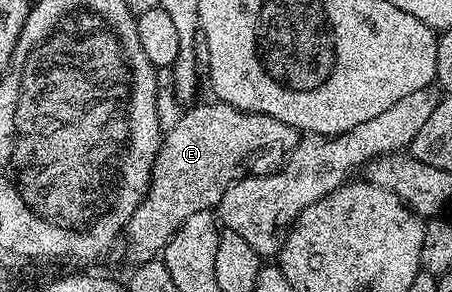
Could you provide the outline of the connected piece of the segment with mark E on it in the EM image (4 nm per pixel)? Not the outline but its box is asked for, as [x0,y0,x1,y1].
[125,100,300,264]

